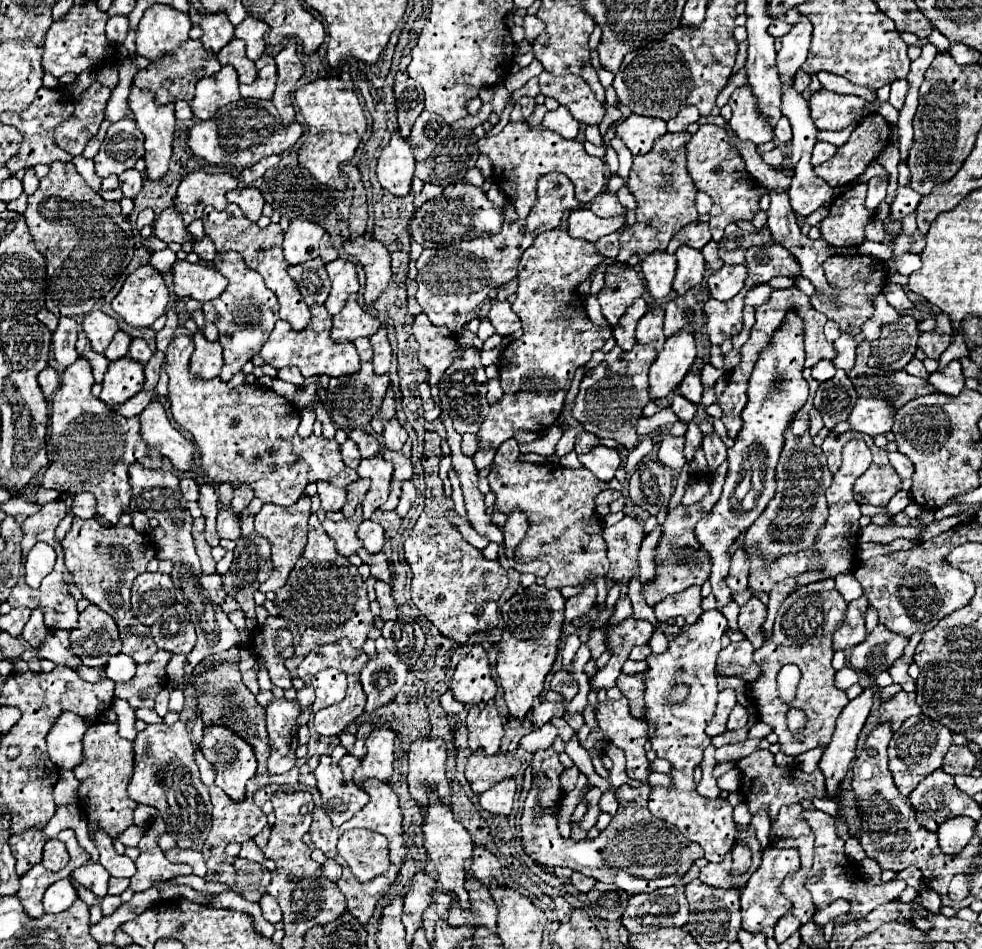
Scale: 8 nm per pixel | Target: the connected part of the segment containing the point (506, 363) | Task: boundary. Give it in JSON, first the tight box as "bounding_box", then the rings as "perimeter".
{"bounding_box":[478,228,612,448],"perimeter":[[[554,228],[548,232],[542,232],[534,244],[524,250],[520,264],[518,264],[518,292],[516,302],[512,304],[512,310],[522,320],[524,334],[518,340],[512,340],[500,354],[500,382],[502,382],[502,398],[494,404],[490,404],[490,412],[484,418],[480,430],[478,430],[478,448],[498,448],[504,440],[512,438],[516,430],[530,430],[536,434],[544,434],[560,416],[564,396],[570,388],[572,376],[576,368],[584,366],[590,360],[590,354],[606,344],[606,340],[612,336],[610,326],[594,326],[586,312],[584,302],[576,294],[576,288],[580,282],[588,278],[594,266],[604,262],[604,258],[596,252],[594,244],[580,238],[570,238],[570,234],[562,228]]]}

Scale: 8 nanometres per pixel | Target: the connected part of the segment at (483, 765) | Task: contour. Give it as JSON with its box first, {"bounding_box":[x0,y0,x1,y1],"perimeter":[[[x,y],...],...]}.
{"bounding_box":[466,750,520,794],"perimeter":[[[476,750],[466,764],[466,780],[470,782],[476,794],[482,794],[494,784],[502,782],[504,778],[512,778],[518,770],[520,770],[518,758],[508,758],[504,754],[486,756],[482,750]]]}

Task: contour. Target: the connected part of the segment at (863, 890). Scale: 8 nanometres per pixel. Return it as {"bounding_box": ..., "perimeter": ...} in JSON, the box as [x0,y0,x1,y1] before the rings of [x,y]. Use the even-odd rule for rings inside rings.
{"bounding_box":[804,810,906,920],"perimeter":[[[806,810],[804,818],[808,818],[808,824],[812,826],[814,834],[816,834],[816,854],[814,854],[814,866],[806,878],[806,888],[812,892],[814,896],[814,904],[818,910],[830,906],[836,898],[846,898],[850,902],[850,912],[848,916],[852,920],[860,920],[866,918],[866,914],[870,914],[876,906],[886,904],[890,900],[896,900],[902,890],[906,888],[904,880],[892,880],[886,884],[870,884],[868,880],[862,878],[860,874],[860,866],[856,862],[852,862],[846,852],[844,852],[844,840],[836,836],[836,826],[834,826],[834,818],[820,812],[820,810]]]}

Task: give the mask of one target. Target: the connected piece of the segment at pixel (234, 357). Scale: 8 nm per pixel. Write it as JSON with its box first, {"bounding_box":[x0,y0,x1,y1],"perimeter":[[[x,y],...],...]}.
{"bounding_box":[204,252,278,382],"perimeter":[[[226,252],[226,254],[218,254],[218,258],[214,260],[214,266],[218,272],[222,272],[228,278],[228,288],[214,298],[212,302],[204,304],[204,318],[212,324],[216,324],[218,332],[220,332],[220,344],[224,348],[224,368],[220,378],[224,382],[228,382],[234,374],[238,374],[242,370],[242,366],[260,352],[260,348],[264,346],[264,342],[268,340],[270,332],[274,330],[278,316],[278,300],[274,296],[274,292],[270,288],[266,288],[264,278],[250,270],[242,256],[238,252]]]}

